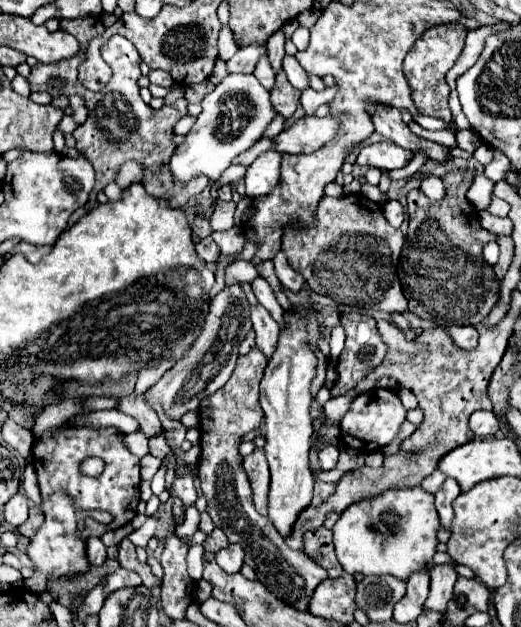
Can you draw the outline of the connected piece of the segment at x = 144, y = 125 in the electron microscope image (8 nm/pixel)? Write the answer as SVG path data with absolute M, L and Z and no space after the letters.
M83 16L83 18L61 19L60 29L75 36L79 41L80 51L77 58L71 58L65 62L55 62L53 64L55 72L53 70L49 72L49 66L45 66L45 64L37 64L31 68L29 82L31 82L31 88L37 90L37 86L47 86L47 76L51 76L51 80L59 78L63 84L71 84L71 88L63 86L63 92L79 94L87 102L89 116L87 116L85 124L73 132L73 136L77 140L77 150L95 168L95 188L93 188L91 196L95 198L97 192L101 192L109 182L115 180L115 174L123 162L135 160L143 166L143 184L161 188L173 200L173 204L177 208L183 208L187 204L187 200L201 194L209 182L207 178L197 178L197 180L185 182L185 186L181 186L179 182L173 182L173 174L169 174L169 158L175 150L175 146L171 142L173 126L179 118L183 118L187 114L187 100L181 98L175 104L169 104L169 106L165 104L161 110L153 110L151 106L147 106L141 100L139 86L137 86L137 78L141 76L141 70L139 70L141 58L137 54L137 48L127 38L121 38L121 36L109 38L109 42L103 46L105 62L113 70L109 84L101 92L87 90L83 84L77 82L77 66L81 60L85 60L91 38L103 34L105 26L99 16Z

